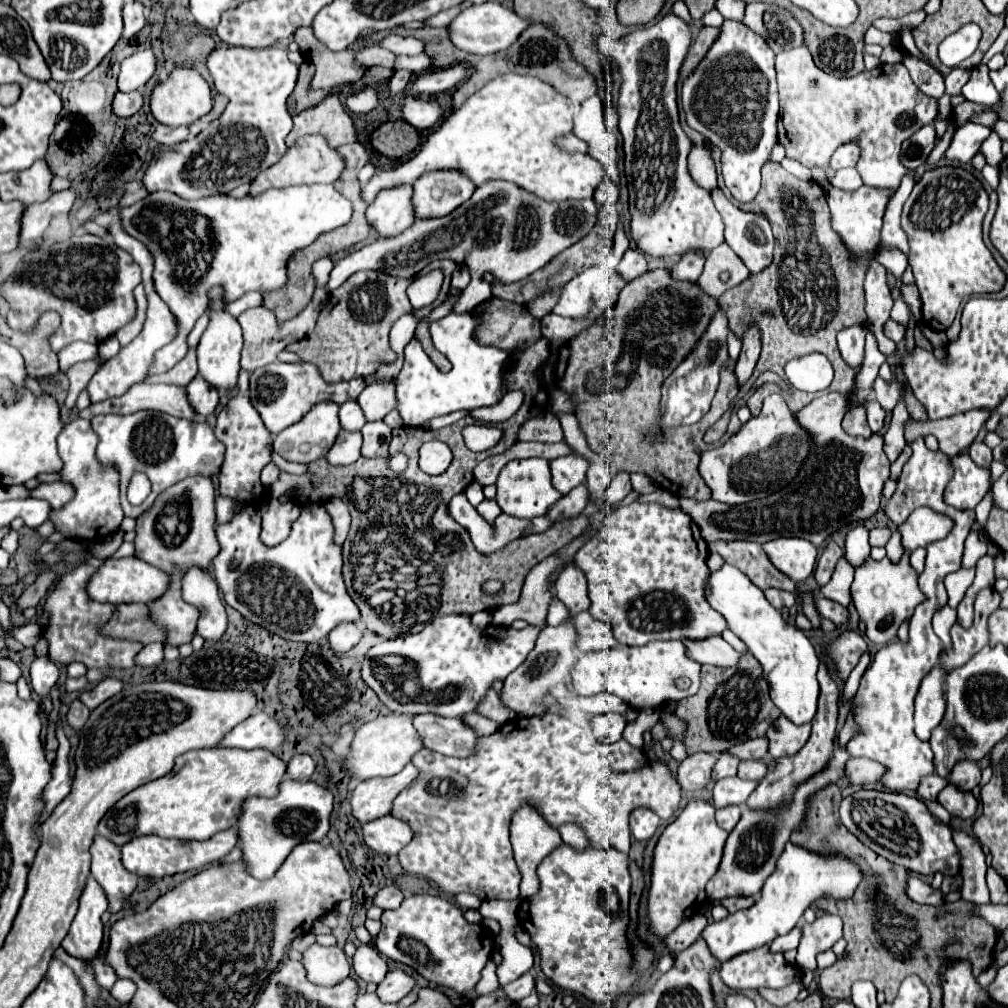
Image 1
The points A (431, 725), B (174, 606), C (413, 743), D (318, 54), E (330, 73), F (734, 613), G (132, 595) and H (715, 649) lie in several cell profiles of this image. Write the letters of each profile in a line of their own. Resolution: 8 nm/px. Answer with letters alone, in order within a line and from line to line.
A
B
C
D E
F
G
H

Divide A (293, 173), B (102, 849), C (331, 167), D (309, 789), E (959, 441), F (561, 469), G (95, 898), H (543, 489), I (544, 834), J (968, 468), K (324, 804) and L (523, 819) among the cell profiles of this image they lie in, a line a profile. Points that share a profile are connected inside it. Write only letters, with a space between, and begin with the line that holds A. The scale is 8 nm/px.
A C
B
D K
E
F
G
H
I L
J

